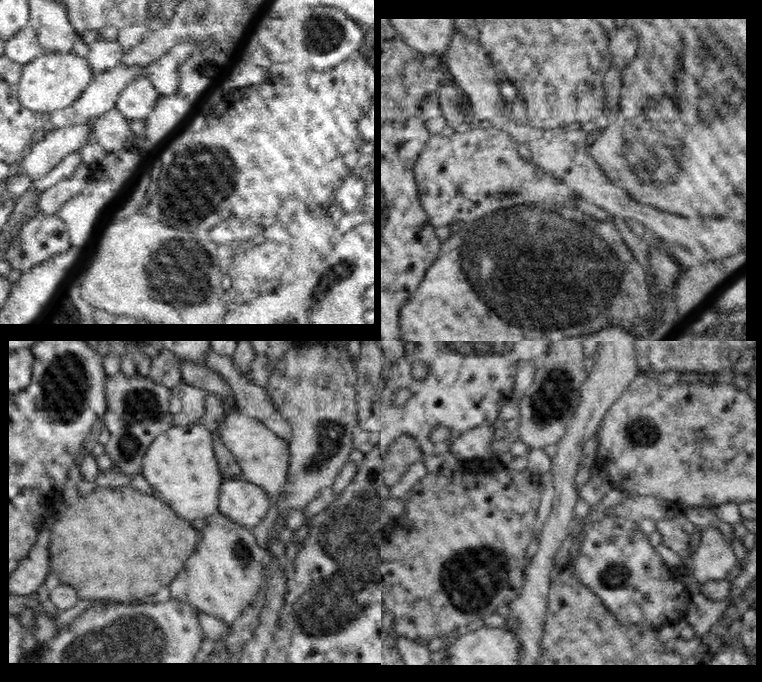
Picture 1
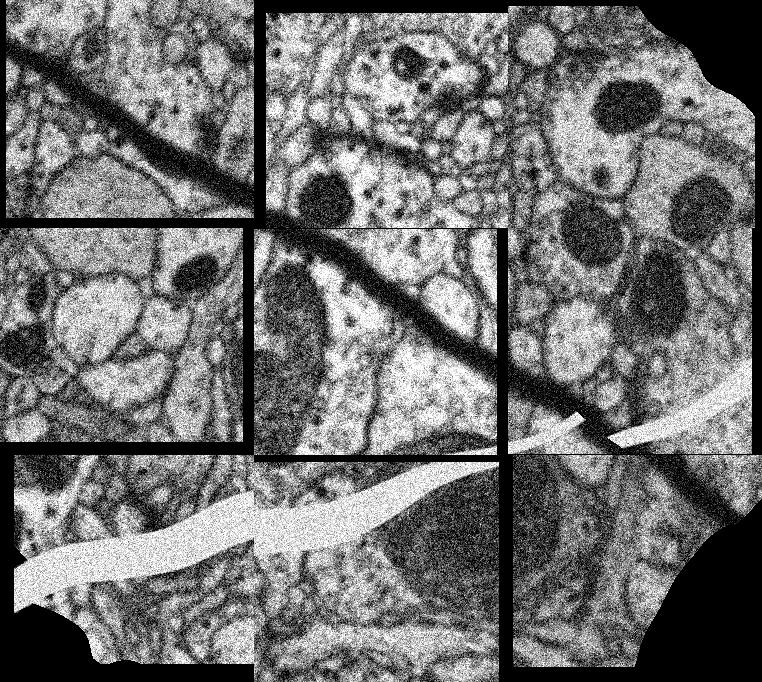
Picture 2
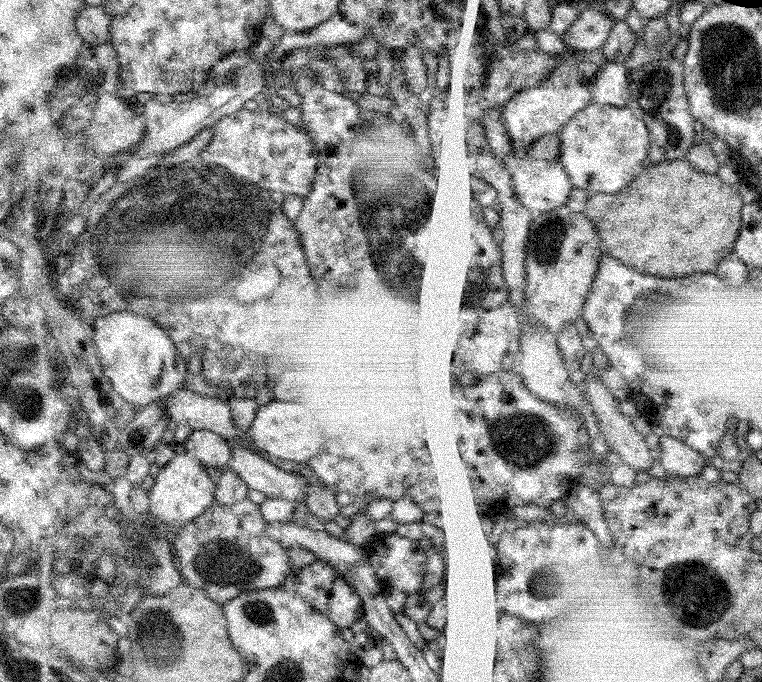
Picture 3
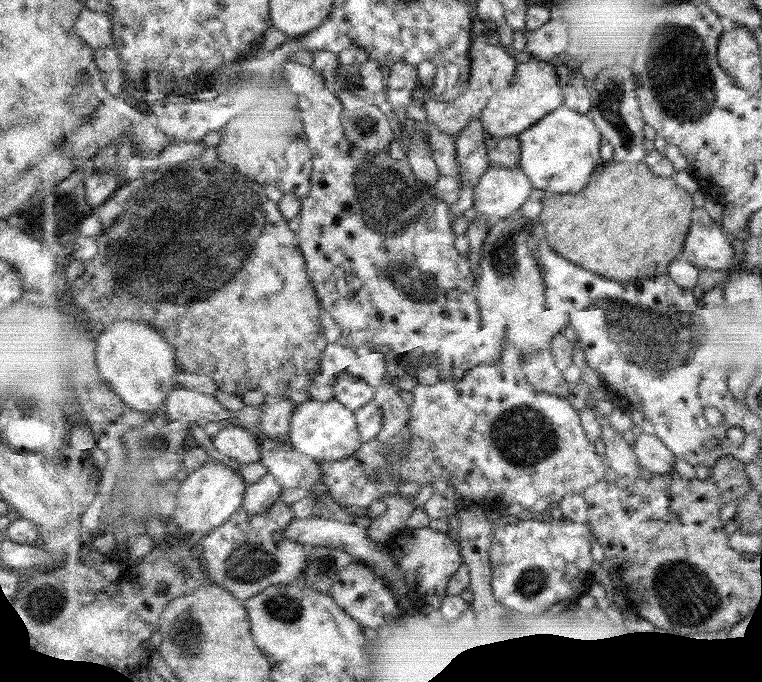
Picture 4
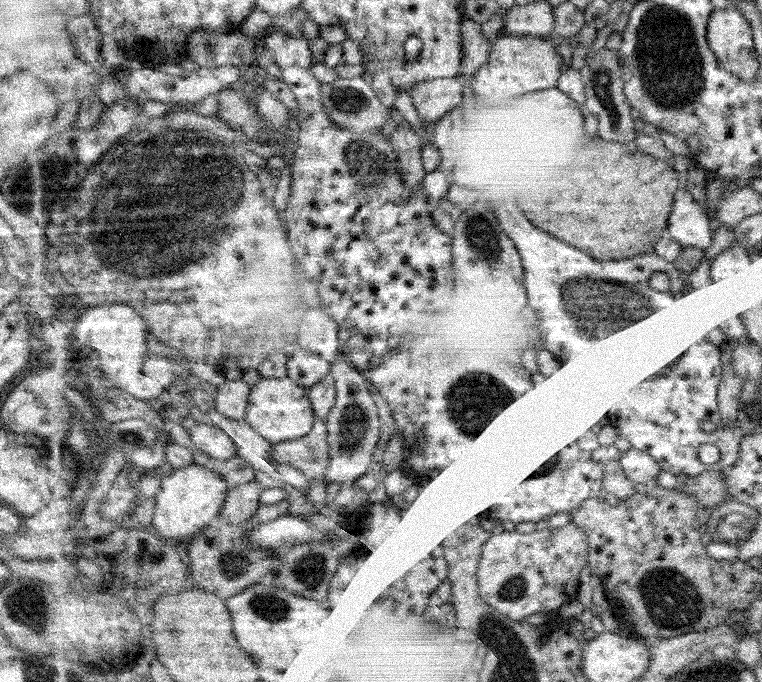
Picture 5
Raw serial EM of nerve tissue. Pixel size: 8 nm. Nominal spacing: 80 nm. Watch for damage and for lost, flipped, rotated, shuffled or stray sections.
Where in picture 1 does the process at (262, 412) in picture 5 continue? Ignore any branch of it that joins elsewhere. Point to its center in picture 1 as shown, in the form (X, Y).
(50, 81)

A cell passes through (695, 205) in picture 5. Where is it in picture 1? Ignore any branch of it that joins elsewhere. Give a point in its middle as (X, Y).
(27, 577)

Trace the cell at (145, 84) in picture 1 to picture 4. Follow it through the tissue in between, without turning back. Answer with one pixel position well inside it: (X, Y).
(239, 444)

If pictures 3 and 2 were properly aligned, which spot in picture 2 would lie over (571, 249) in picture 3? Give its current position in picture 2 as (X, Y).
(191, 252)

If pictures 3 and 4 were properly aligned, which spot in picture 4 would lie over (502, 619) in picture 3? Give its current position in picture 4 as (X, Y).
(491, 617)

